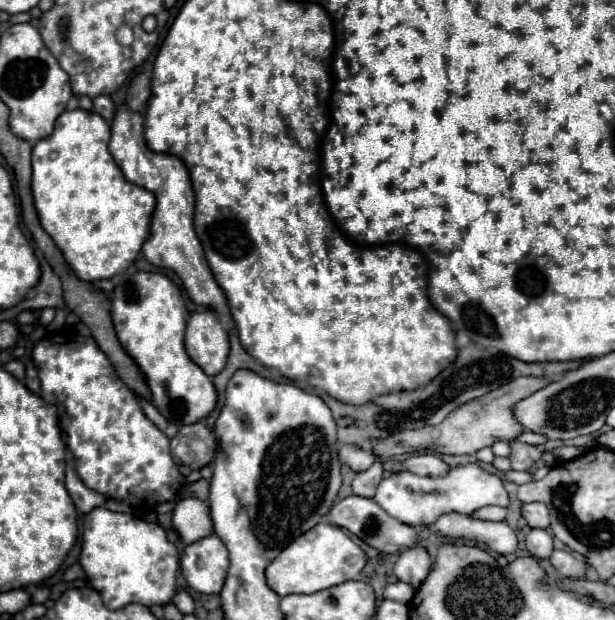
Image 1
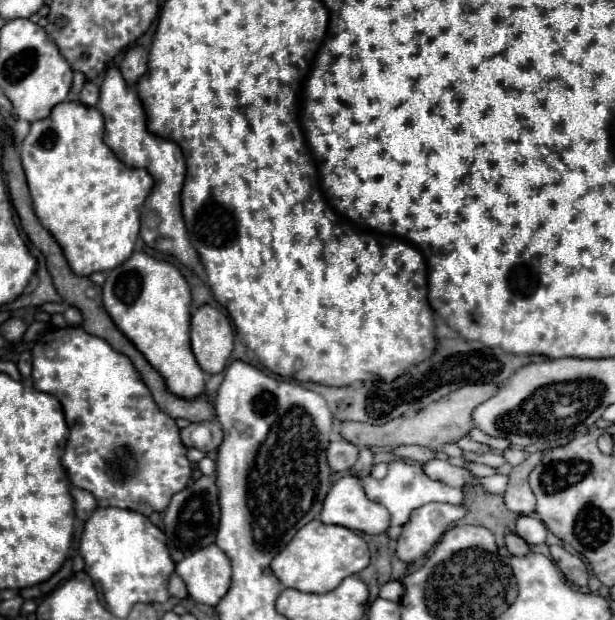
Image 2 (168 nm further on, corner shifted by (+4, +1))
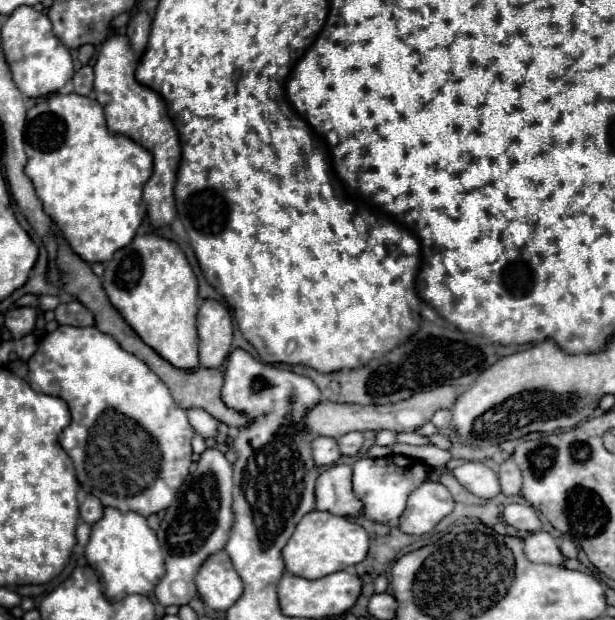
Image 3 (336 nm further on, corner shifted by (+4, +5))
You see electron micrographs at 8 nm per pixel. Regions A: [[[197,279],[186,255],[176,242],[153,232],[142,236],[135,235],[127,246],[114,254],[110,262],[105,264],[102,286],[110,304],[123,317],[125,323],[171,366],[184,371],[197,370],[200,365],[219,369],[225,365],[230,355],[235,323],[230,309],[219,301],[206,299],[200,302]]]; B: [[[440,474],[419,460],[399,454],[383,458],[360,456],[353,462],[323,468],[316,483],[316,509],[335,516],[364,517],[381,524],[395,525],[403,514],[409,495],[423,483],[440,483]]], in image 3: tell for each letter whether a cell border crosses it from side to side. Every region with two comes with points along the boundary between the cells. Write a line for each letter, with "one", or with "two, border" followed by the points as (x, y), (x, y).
A: two, border (199, 301), (195, 314), (195, 324), (197, 331), (197, 354), (200, 364)
B: two, border (351, 463), (352, 489), (364, 506), (363, 516)

